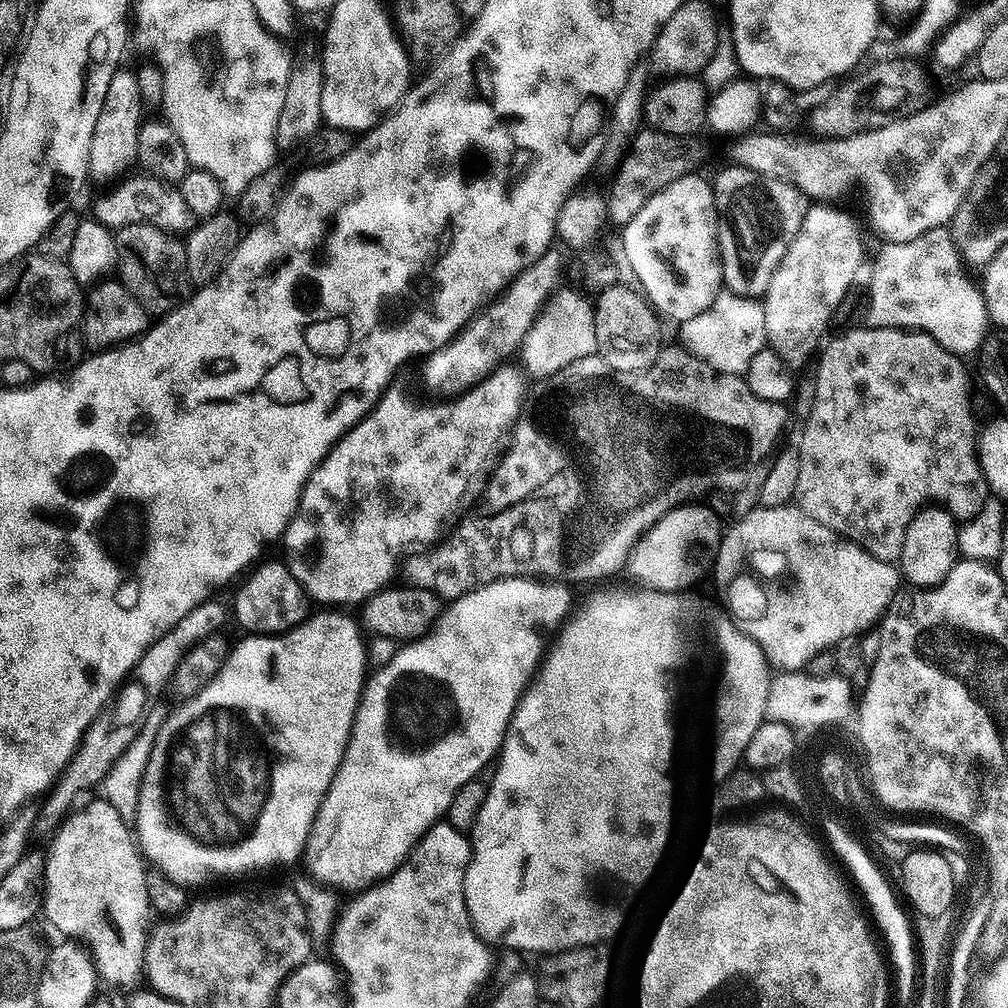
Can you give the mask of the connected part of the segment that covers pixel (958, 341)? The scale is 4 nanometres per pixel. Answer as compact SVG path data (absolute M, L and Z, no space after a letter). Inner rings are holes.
M947 227L926 230L926 234L910 238L910 242L885 243L883 247L872 264L872 277L868 280L867 327L924 332L961 358L967 357L967 352L977 353L990 330L988 307L984 304L984 293L977 281L975 284L967 276L969 273L960 259L960 252L954 246L951 231Z

